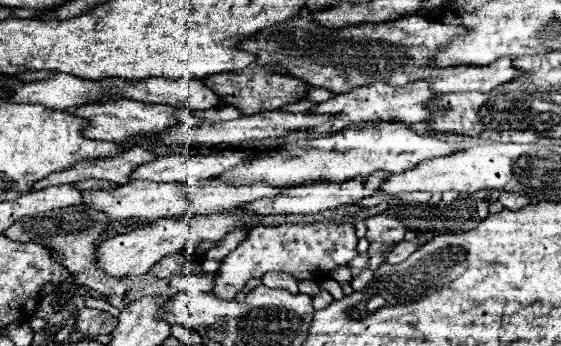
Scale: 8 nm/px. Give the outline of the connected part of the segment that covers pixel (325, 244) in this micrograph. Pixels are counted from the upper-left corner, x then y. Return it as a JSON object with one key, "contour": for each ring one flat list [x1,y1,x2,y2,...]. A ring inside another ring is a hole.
{"contour":[[315,222,253,228,253,232,249,232,245,240,223,258,221,268,213,276,211,294,221,300,233,300,251,278,261,278,271,270,291,274,297,282,323,282,329,278,329,272,333,272,339,266,347,266,355,256,359,256,359,252,353,224]]}

